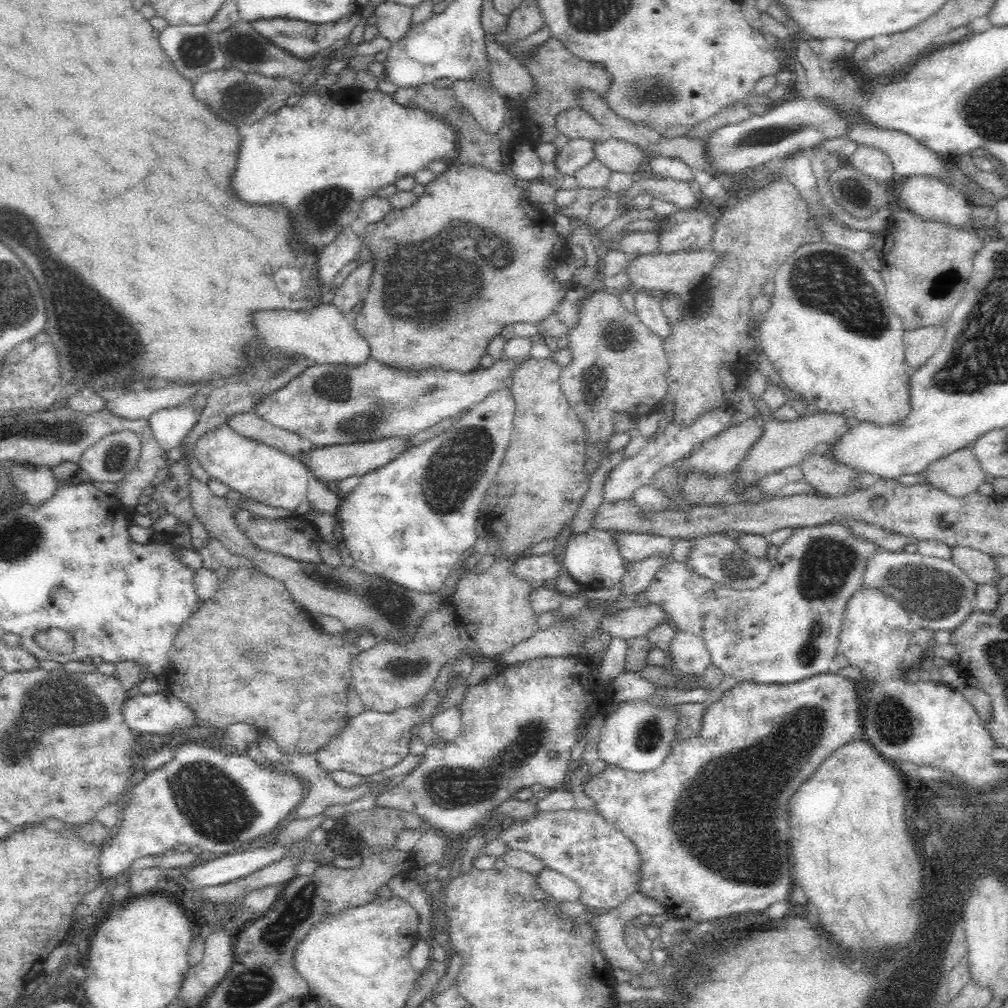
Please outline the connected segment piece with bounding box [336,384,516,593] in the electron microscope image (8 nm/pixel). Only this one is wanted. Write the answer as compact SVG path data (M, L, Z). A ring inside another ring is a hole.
M501 384L496 390L489 392L482 402L474 404L468 410L465 410L459 417L454 419L453 425L447 428L442 434L434 436L432 439L423 442L418 446L402 452L400 456L396 456L392 462L376 468L376 470L367 472L360 476L360 482L355 486L354 490L343 498L340 508L336 514L337 520L342 523L342 532L344 548L348 550L348 556L354 561L354 568L361 574L368 577L378 577L390 583L398 585L412 591L422 593L434 593L441 589L448 575L453 570L455 564L463 557L464 552L473 549L478 534L475 531L475 525L480 520L480 502L484 498L484 494L488 488L495 482L495 476L500 464L502 464L506 447L509 445L509 436L513 427L513 420L516 414L516 399L510 386Z

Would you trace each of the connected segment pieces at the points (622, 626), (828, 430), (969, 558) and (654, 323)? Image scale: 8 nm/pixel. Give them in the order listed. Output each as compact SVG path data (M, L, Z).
M649 601L648 604L634 604L624 610L610 612L599 633L607 630L611 636L641 637L656 626L667 623L669 617L667 609L660 603Z
M810 411L804 417L789 422L775 422L768 418L766 432L754 448L748 452L746 460L738 467L738 473L748 481L757 481L771 474L774 469L783 469L785 466L799 464L811 448L821 442L827 442L830 437L836 436L846 426L846 420L839 414L826 413L823 411Z
M964 546L954 547L952 558L953 562L956 562L966 572L966 575L979 585L991 584L999 575L996 559L982 550Z
M644 293L634 295L637 317L664 341L672 338L674 329L672 329L672 323L664 315L660 301Z

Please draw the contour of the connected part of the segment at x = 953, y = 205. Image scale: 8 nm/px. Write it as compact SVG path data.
M912 175L904 177L900 190L900 206L907 211L918 214L923 220L951 226L956 230L973 229L975 227L973 208L956 190L939 182L930 175Z

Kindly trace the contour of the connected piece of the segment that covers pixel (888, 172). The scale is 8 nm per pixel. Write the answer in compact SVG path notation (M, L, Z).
M857 143L856 151L853 152L847 163L882 184L893 176L890 157L880 148L870 144Z

